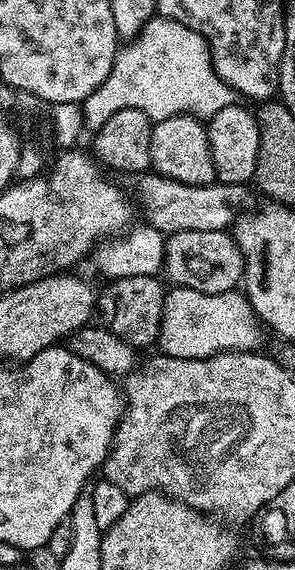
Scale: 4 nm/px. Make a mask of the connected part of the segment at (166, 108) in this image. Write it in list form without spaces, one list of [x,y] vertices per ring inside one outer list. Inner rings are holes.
[[[153,17],[145,23],[135,39],[125,42],[117,50],[116,60],[106,81],[102,81],[102,85],[98,85],[90,93],[90,97],[84,99],[84,126],[89,132],[95,133],[102,125],[106,125],[106,121],[110,121],[110,117],[114,117],[114,113],[122,109],[138,109],[153,121],[187,113],[197,117],[210,117],[218,113],[218,109],[237,102],[237,99],[236,90],[218,77],[208,42],[197,31],[173,19]]]

